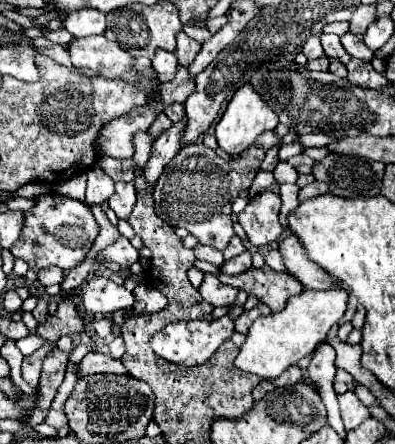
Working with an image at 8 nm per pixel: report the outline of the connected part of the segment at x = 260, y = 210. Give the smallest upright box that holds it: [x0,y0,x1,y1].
[239,189,283,247]

